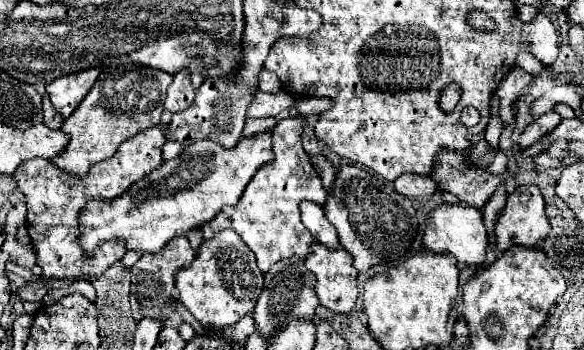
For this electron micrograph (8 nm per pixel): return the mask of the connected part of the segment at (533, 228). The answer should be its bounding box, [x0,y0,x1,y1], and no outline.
[495,186,549,252]

